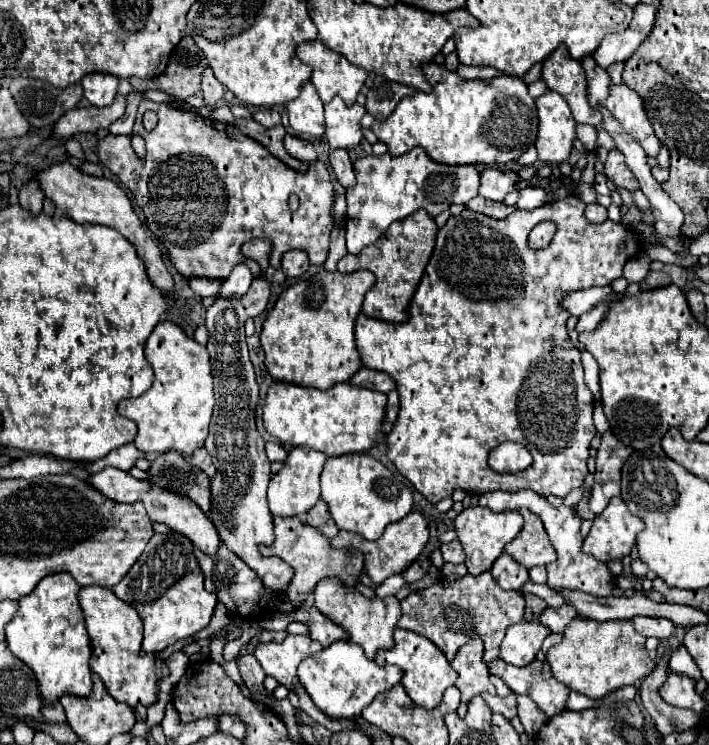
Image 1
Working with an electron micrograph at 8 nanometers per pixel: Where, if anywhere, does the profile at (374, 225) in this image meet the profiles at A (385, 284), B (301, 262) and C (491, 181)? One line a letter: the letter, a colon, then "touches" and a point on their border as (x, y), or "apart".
A: touches (389, 226)
B: apart
C: touches (478, 182)

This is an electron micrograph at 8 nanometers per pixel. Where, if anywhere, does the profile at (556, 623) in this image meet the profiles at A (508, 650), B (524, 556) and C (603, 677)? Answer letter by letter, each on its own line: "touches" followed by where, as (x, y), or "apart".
A: touches (545, 625)
B: apart
C: touches (569, 623)

